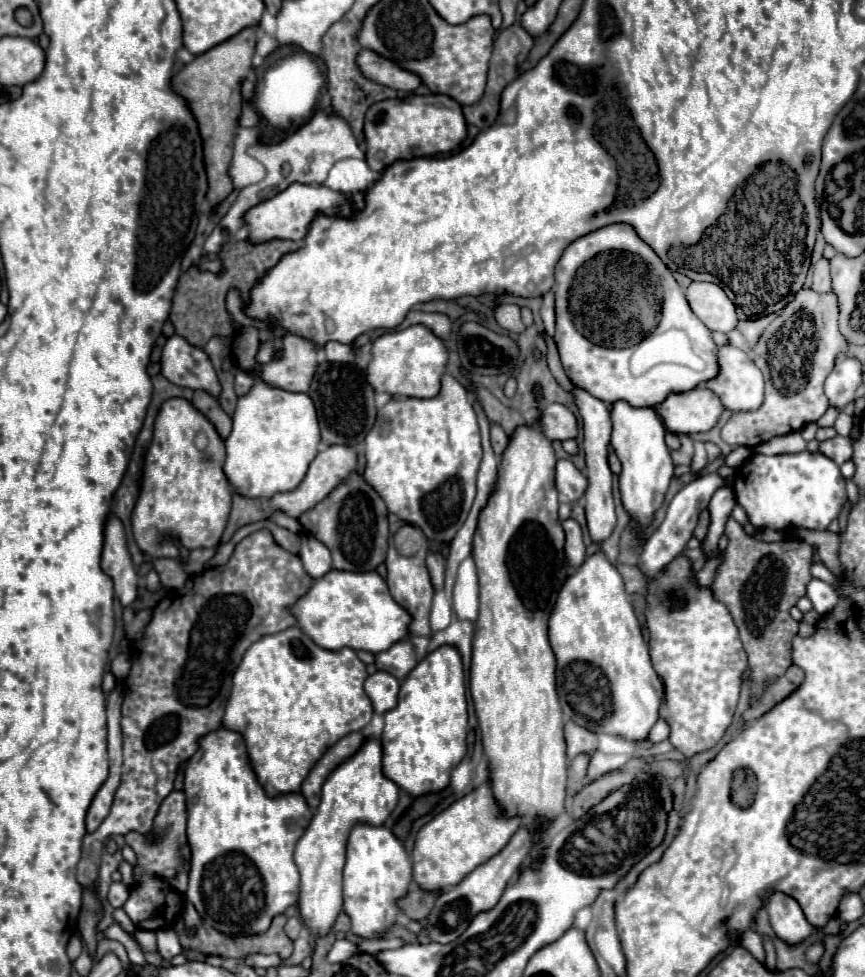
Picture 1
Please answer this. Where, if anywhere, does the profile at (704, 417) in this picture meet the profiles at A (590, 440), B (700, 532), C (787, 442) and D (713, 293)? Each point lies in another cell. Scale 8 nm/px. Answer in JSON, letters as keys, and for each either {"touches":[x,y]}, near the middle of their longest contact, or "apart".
{"A":"apart","B":"apart","C":"apart","D":"apart"}

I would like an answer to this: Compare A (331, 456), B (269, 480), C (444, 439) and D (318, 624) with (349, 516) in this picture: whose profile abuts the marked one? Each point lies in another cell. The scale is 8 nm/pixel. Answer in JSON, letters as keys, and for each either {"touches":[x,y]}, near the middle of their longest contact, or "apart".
{"A":{"touches":[329,493]},"B":"apart","C":{"touches":[377,492]},"D":{"touches":[353,570]}}

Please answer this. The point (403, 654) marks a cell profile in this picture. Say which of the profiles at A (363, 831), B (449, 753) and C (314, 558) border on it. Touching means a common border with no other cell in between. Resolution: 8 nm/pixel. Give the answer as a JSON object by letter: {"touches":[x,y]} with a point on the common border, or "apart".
{"A":"apart","B":{"touches":[411,669]},"C":"apart"}

